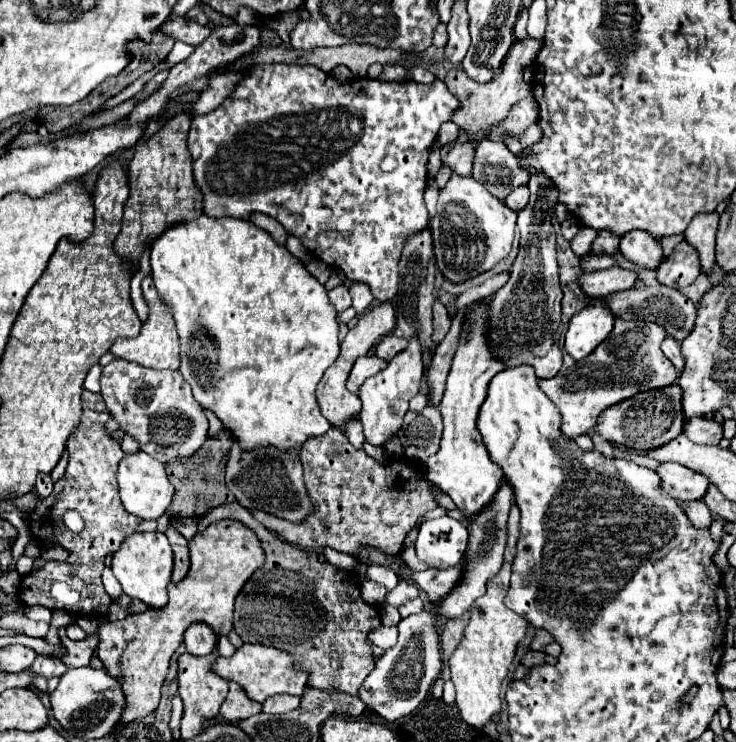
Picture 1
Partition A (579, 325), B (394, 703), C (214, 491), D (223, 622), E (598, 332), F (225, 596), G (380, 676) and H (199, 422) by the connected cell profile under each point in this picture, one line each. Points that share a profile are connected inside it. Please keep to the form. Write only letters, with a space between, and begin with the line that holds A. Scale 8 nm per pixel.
A E
B G
C
D F
H

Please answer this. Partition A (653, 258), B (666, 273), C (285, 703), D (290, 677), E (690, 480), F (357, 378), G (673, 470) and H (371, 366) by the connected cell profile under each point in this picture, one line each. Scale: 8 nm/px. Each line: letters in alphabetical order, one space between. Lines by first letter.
A
B
C
D
E G
F H

